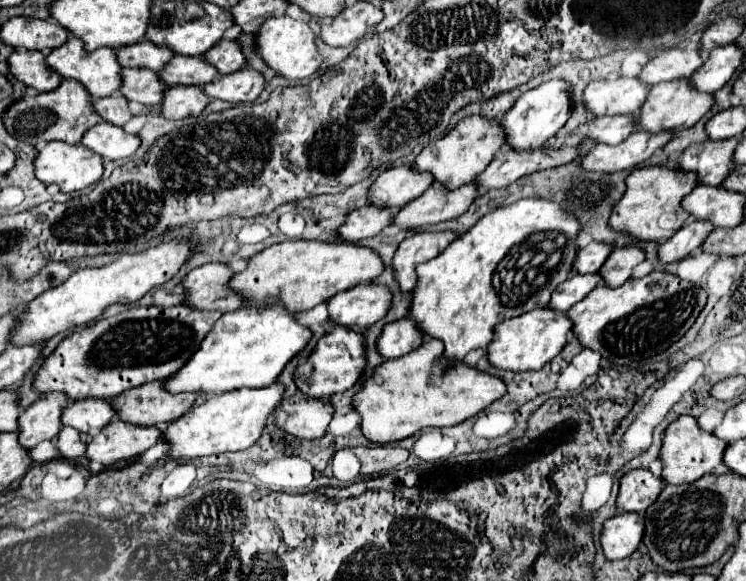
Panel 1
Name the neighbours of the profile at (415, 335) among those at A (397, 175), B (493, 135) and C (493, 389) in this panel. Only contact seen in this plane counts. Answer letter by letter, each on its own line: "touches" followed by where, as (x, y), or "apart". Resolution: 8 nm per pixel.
A: apart
B: apart
C: touches (406, 354)

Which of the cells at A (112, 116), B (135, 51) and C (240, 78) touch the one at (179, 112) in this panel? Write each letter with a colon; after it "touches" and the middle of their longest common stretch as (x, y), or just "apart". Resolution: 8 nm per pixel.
A: apart
B: apart
C: touches (204, 93)

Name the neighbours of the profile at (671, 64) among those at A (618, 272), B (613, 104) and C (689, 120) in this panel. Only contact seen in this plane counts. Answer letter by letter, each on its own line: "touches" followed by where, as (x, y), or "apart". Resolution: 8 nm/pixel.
A: apart
B: touches (643, 81)
C: touches (670, 80)

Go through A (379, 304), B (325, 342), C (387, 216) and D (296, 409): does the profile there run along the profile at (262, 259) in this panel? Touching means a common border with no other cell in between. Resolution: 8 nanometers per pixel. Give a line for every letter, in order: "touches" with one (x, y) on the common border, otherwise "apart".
A: touches (347, 290)
B: apart
C: touches (348, 241)
D: apart

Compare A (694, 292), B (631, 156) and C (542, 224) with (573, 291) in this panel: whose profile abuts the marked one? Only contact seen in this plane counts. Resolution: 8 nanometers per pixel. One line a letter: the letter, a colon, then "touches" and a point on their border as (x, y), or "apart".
A: touches (584, 297)
B: apart
C: touches (558, 286)

